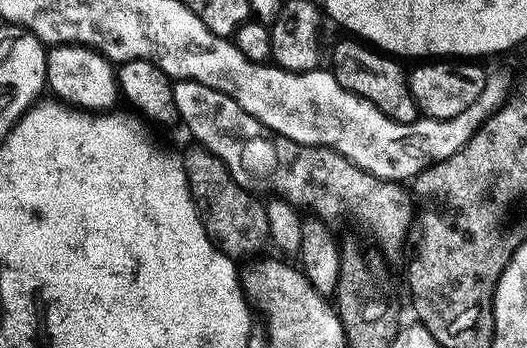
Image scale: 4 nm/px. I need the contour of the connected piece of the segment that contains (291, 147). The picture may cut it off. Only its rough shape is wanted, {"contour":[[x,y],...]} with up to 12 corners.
{"contour":[[202,82],[173,83],[179,123],[243,188],[357,220],[396,252],[403,183],[272,132]]}

